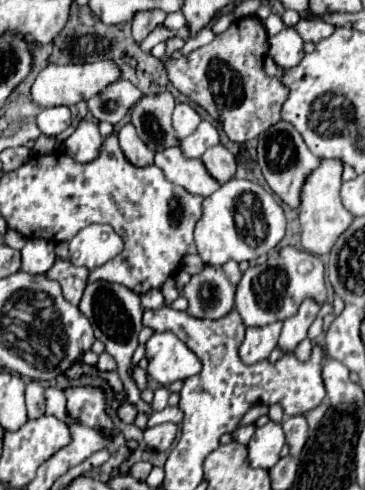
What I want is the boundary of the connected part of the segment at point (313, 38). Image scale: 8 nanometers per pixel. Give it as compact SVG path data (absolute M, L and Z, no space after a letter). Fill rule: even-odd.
M300 18L300 22L294 26L294 30L310 42L320 42L322 38L328 38L334 32L334 26L320 20L320 18Z

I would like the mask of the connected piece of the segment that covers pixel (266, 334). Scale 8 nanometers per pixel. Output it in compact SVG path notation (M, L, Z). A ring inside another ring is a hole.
M272 322L266 326L246 328L246 338L240 346L240 358L244 364L256 364L270 356L278 344L282 322Z

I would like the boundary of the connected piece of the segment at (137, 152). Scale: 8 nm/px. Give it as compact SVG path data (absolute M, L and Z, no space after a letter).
M132 122L124 124L118 132L118 138L120 138L120 148L124 152L124 156L136 164L136 166L148 166L154 162L154 152L140 140L136 128Z

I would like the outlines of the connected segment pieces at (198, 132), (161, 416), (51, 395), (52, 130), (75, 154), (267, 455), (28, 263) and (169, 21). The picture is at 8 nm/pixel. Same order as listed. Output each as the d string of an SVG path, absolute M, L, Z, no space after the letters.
M202 120L200 126L180 142L180 150L188 156L188 158L200 158L210 146L218 144L220 138L218 138L218 130L212 122L208 120Z
M166 406L164 410L160 412L154 412L150 418L148 418L148 426L158 426L162 422L174 422L174 424L180 424L184 418L184 412L178 408L178 406Z
M48 388L46 390L46 414L56 416L58 420L66 422L66 424L78 424L78 420L74 416L70 416L68 408L66 408L66 396L62 390L58 388Z
M68 106L44 108L44 110L40 110L36 122L38 122L42 134L56 136L70 126L70 110L68 110Z
M82 118L78 128L74 130L74 134L68 140L64 140L64 150L74 160L88 162L88 160L96 158L96 152L100 148L100 140L102 140L102 136L98 134L98 124L88 118Z
M268 422L256 428L250 444L248 444L248 458L252 468L270 470L280 460L280 450L284 446L284 432L282 424Z
M28 238L22 248L22 270L28 274L46 274L56 262L54 242L42 238Z
M182 12L168 14L166 20L164 20L164 26L166 26L168 30L180 30L184 24L186 24L186 20L184 20L184 14L182 14Z

